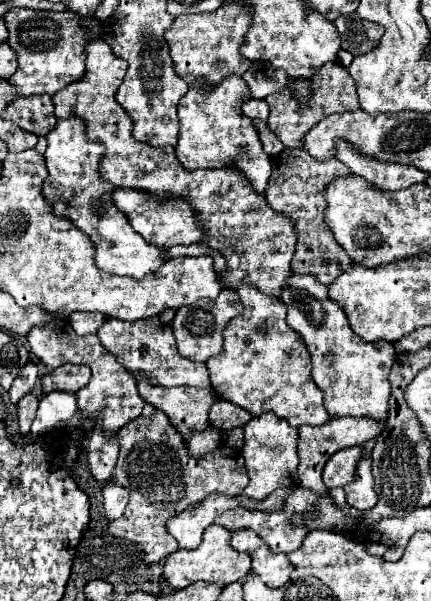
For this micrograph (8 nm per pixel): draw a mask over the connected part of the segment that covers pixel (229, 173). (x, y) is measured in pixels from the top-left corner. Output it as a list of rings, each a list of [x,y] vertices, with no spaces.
[[[90,40],[84,48],[86,52],[86,74],[82,80],[68,84],[60,92],[52,96],[54,100],[54,114],[56,118],[80,118],[86,124],[86,136],[88,140],[96,140],[104,144],[104,156],[100,158],[100,176],[108,180],[110,184],[118,188],[132,188],[132,190],[142,190],[150,194],[154,200],[162,198],[184,198],[192,204],[192,208],[198,214],[198,226],[204,232],[204,238],[200,244],[220,252],[226,258],[226,270],[218,274],[218,280],[222,286],[236,290],[242,284],[252,284],[256,286],[262,294],[280,298],[282,290],[288,286],[288,276],[290,272],[290,260],[294,256],[294,246],[296,246],[296,230],[292,220],[288,216],[274,212],[264,196],[258,196],[248,180],[234,168],[220,168],[220,170],[184,170],[182,164],[178,162],[174,148],[164,146],[164,148],[154,148],[144,142],[136,142],[132,136],[132,120],[128,114],[122,110],[122,106],[116,102],[116,90],[120,82],[124,80],[126,74],[126,60],[120,60],[114,56],[112,48],[104,40]]]

